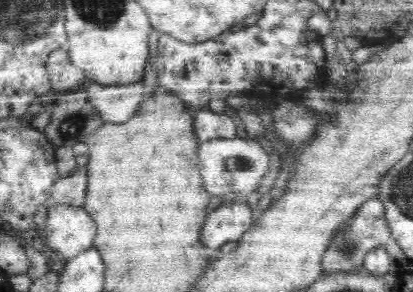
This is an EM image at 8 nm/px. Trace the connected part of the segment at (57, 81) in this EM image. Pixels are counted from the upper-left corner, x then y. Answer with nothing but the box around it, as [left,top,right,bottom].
[46,47,85,92]

